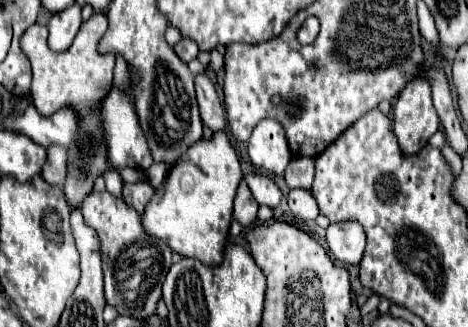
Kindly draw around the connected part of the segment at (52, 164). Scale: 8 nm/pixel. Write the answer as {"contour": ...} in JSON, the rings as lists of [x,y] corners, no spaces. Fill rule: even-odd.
{"contour":[[[51,146],[47,150],[47,162],[41,170],[43,180],[49,182],[51,186],[57,186],[59,190],[63,190],[63,182],[67,180],[67,172],[69,172],[67,152],[61,146]]]}

